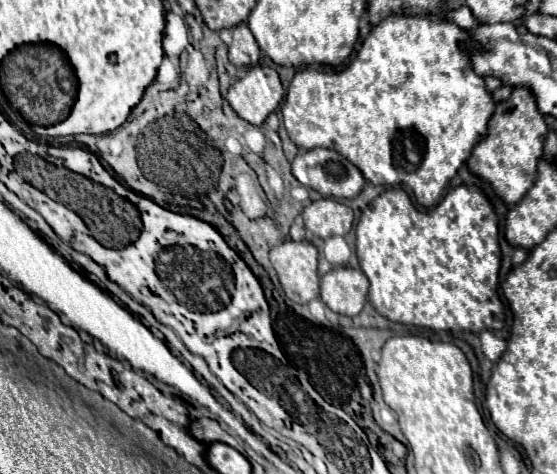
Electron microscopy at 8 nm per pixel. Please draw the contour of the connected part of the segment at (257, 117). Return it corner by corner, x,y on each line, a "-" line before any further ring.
254,66
244,78
234,82
228,90
228,104
232,110
250,124
264,124
270,112
274,112
284,98
284,88
278,72
270,66

